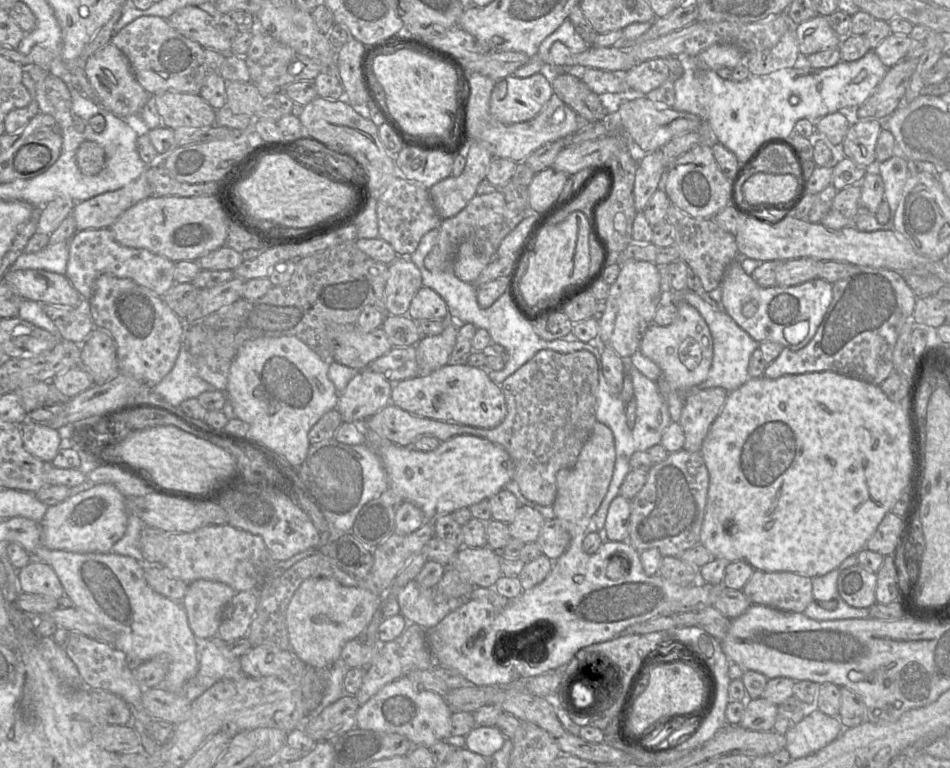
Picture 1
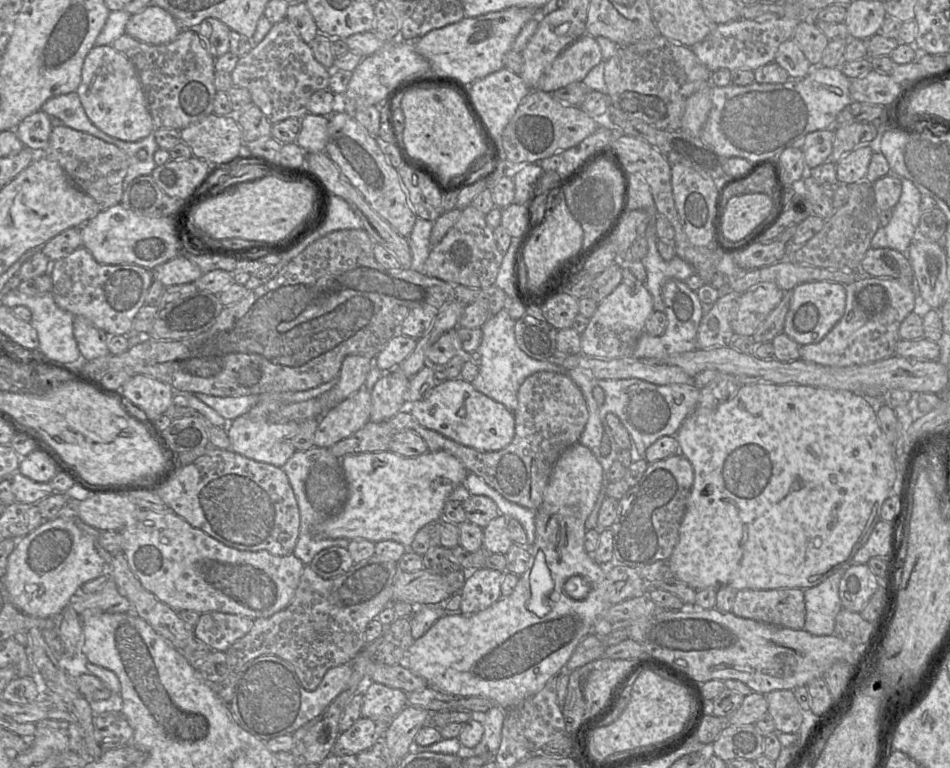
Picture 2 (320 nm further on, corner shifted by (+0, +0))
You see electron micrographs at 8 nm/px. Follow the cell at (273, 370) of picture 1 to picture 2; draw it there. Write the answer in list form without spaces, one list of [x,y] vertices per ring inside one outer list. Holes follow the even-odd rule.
[[[281,393],[250,394],[259,395],[259,402],[246,414],[228,421],[227,434],[230,440],[230,450],[257,462],[268,463],[276,467],[283,467],[287,460],[296,452],[293,437],[299,429],[299,423],[268,423],[270,412],[279,411],[282,402],[278,397]]]

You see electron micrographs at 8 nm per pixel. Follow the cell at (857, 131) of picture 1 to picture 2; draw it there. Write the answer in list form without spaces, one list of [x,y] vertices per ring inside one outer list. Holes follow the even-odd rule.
[[[865,145],[842,157],[836,163],[839,184],[853,184],[865,180],[873,153],[871,146]]]

